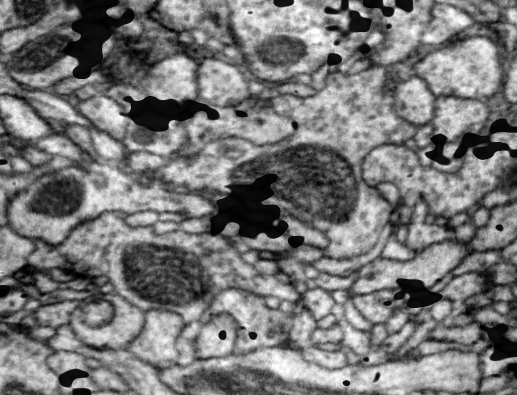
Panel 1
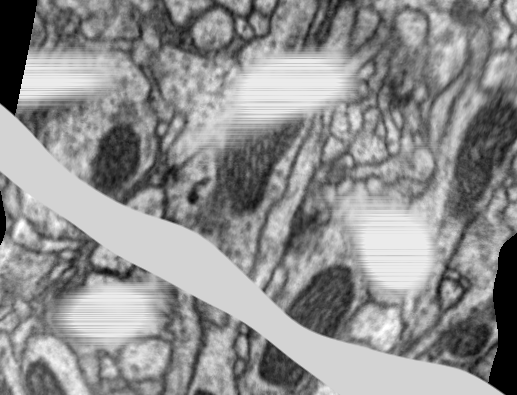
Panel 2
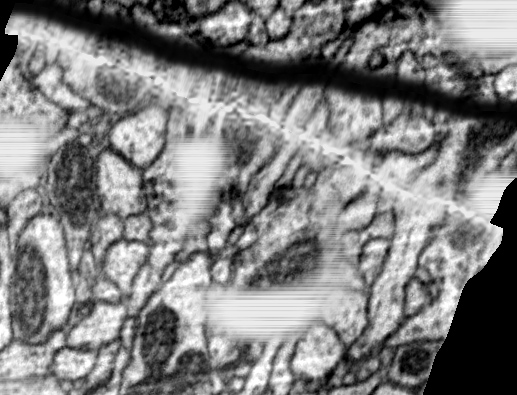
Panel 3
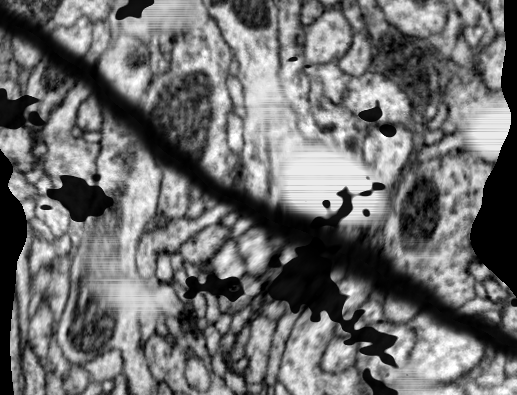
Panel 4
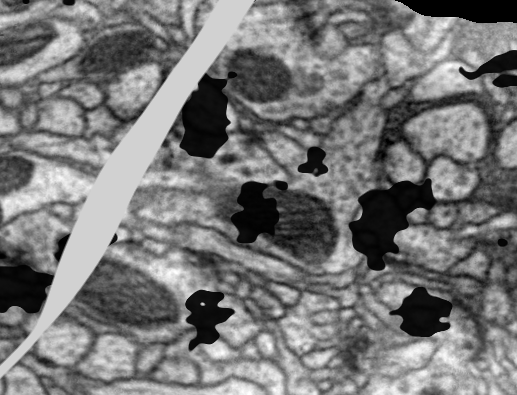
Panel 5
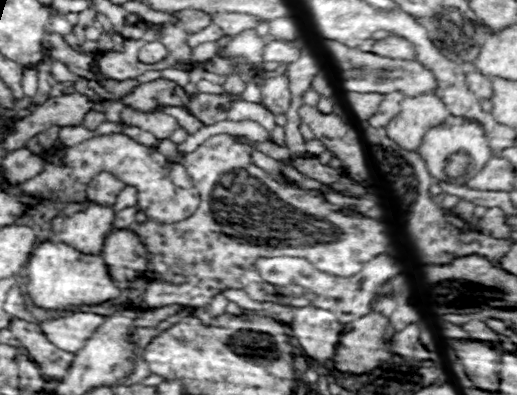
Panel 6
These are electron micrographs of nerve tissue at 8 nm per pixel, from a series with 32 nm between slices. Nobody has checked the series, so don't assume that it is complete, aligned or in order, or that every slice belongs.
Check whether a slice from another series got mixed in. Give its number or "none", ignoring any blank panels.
none

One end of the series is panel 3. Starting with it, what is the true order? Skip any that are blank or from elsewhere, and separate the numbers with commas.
3, 5, 2, 4, 6, 1

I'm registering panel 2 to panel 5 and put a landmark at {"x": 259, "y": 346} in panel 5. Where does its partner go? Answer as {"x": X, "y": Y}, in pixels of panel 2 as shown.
{"x": 378, "y": 193}

